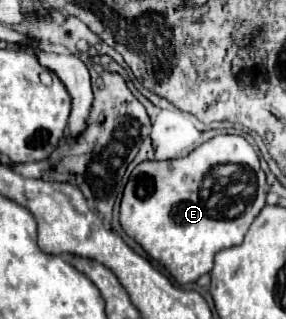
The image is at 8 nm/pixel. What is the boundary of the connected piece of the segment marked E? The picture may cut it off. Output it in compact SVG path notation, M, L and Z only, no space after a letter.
M217 135L187 157L139 163L125 185L119 223L153 261L161 263L179 285L185 285L195 283L213 269L217 251L243 243L249 225L265 205L265 195L265 173L259 167L255 149L241 135Z

